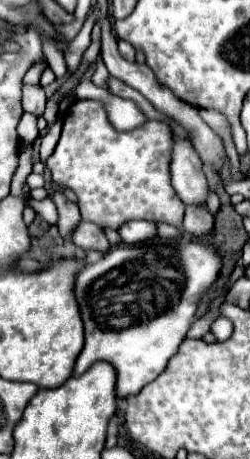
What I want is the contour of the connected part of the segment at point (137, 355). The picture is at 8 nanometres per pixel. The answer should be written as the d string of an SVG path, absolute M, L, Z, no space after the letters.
M160 237L134 247L114 247L98 263L88 263L82 267L74 279L74 295L84 323L84 349L76 359L72 375L82 375L96 361L106 361L116 369L116 397L126 399L128 395L136 395L146 383L154 381L158 373L164 371L174 351L178 351L178 345L184 341L190 327L196 305L216 281L220 267L220 257L212 245L202 245L198 241L180 245L178 241L168 243Z

